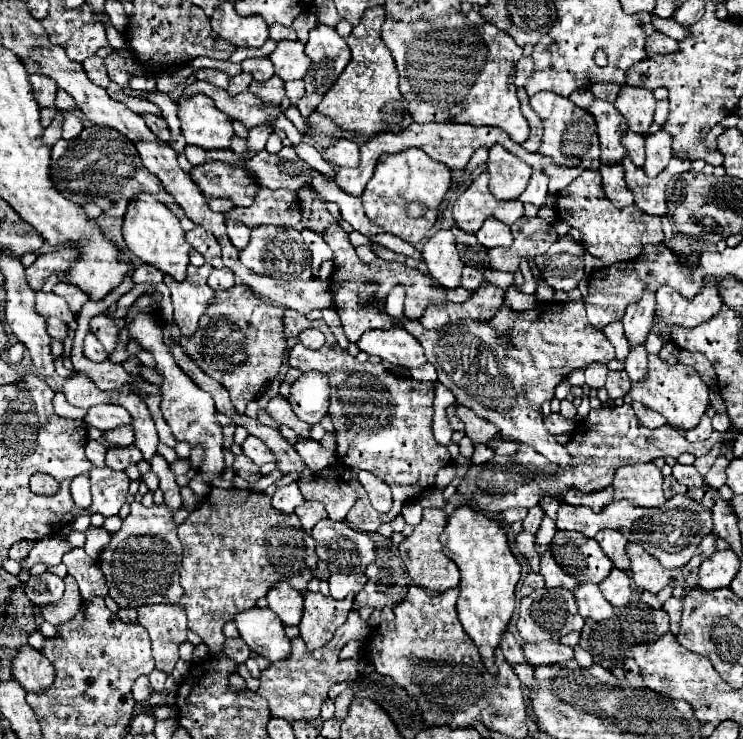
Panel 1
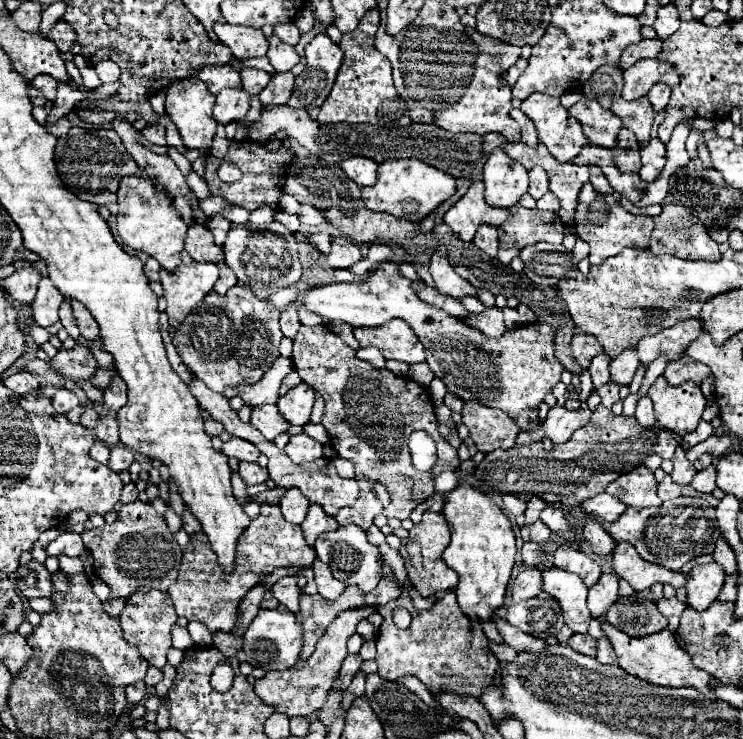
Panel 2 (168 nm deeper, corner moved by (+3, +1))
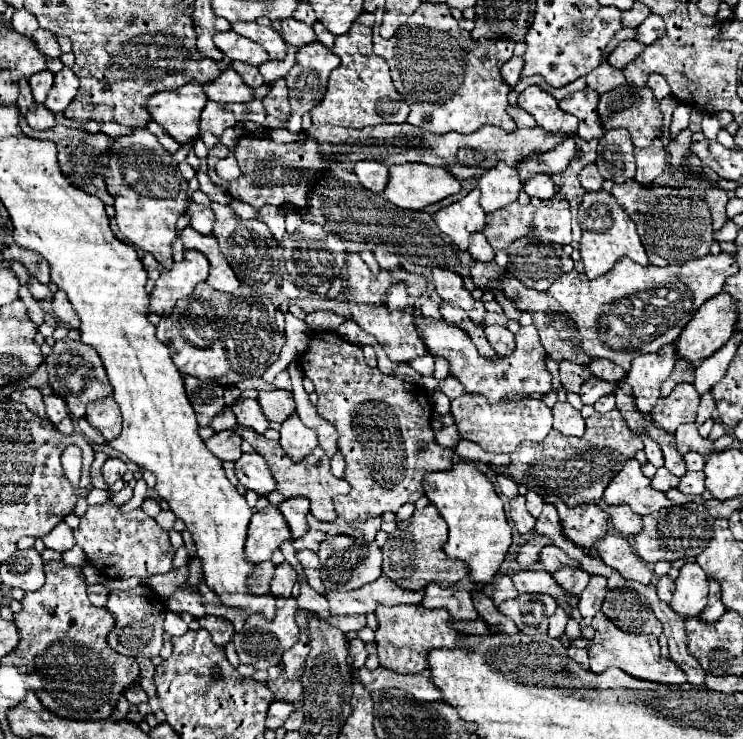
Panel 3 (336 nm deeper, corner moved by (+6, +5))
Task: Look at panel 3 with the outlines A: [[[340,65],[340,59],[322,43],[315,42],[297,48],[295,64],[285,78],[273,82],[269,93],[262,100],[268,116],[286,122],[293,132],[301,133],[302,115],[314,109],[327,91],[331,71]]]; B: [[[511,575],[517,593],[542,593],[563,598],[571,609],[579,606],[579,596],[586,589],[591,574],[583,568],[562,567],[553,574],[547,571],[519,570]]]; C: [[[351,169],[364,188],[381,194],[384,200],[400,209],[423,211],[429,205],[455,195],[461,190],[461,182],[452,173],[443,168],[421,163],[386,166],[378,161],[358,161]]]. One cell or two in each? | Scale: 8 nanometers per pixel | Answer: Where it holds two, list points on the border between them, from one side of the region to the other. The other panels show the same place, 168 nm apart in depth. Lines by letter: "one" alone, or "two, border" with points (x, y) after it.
A: two, border (285, 78), (285, 87), (290, 106), (290, 116), (286, 123)
B: two, border (552, 574), (552, 579), (565, 593), (578, 597)
C: two, border (389, 166), (388, 179), (381, 194)

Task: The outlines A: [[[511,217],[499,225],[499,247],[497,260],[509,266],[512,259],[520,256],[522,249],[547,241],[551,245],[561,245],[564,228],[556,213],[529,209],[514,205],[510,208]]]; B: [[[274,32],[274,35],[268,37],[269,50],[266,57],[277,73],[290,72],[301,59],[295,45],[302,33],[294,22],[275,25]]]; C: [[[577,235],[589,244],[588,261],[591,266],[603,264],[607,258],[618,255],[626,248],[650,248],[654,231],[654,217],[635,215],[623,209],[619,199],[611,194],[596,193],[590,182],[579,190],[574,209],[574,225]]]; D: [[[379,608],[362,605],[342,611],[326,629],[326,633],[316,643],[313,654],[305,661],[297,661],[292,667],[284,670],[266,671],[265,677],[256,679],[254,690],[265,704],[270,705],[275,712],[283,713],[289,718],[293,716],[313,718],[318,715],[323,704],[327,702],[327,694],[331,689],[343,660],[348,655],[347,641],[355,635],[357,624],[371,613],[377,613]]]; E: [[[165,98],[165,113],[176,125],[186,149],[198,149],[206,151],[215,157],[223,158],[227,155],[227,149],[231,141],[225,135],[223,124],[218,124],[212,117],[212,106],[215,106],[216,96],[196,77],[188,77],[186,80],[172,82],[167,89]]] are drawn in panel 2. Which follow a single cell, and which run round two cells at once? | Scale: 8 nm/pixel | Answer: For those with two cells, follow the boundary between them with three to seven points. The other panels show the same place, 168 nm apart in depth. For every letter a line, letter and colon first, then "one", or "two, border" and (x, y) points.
A: one
B: two, border (274, 33), (280, 40), (294, 46)
C: one
D: one
E: two, border (218, 124), (214, 130), (209, 152)

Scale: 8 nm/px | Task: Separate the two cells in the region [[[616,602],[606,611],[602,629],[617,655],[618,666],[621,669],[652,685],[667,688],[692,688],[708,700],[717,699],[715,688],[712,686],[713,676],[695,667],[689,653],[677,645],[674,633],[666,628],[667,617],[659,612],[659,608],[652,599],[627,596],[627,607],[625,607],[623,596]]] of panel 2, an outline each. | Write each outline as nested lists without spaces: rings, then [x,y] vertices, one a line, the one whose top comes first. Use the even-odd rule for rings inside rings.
[[[623,596],[616,602],[606,611],[604,620],[626,635],[643,637],[667,627],[667,617],[659,612],[652,599],[627,596],[627,607]]]
[[[605,620],[602,621],[602,629],[610,641],[615,655],[617,655],[618,666],[630,675],[656,686],[692,688],[692,690],[697,690],[702,696],[707,697],[708,700],[715,701],[717,699],[715,688],[712,686],[713,676],[693,665],[689,653],[677,645],[674,633],[671,633],[669,629],[665,628],[643,637],[631,637],[612,627]]]

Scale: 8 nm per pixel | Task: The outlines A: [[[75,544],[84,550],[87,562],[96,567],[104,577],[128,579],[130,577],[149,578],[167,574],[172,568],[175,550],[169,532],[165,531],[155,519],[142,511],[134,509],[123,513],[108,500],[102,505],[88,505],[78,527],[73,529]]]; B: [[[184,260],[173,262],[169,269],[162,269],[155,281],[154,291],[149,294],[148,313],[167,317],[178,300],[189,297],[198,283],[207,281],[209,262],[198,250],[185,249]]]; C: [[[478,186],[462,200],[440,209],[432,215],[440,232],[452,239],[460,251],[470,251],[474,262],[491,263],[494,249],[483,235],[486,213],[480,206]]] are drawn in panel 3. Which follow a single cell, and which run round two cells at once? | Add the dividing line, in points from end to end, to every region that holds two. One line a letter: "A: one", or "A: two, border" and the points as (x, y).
A: one
B: one
C: two, border (482, 232), (477, 231), (468, 239), (468, 249)

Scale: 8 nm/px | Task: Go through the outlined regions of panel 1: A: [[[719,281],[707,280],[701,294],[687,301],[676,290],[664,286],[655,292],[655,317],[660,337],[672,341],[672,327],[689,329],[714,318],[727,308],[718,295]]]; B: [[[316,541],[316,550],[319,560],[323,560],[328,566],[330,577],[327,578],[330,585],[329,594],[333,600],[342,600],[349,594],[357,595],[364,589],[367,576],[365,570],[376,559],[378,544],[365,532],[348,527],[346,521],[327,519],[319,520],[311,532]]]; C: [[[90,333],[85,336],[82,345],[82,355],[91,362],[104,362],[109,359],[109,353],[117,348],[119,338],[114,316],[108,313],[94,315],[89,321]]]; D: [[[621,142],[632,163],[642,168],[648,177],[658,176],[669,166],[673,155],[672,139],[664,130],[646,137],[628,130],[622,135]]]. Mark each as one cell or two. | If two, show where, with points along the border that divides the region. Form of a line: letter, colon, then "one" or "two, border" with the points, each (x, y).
A: one
B: two, border (331, 573), (355, 573), (359, 571), (364, 573)
C: two, border (90, 333), (100, 343), (108, 353)
D: two, border (645, 137), (644, 152), (642, 167)

